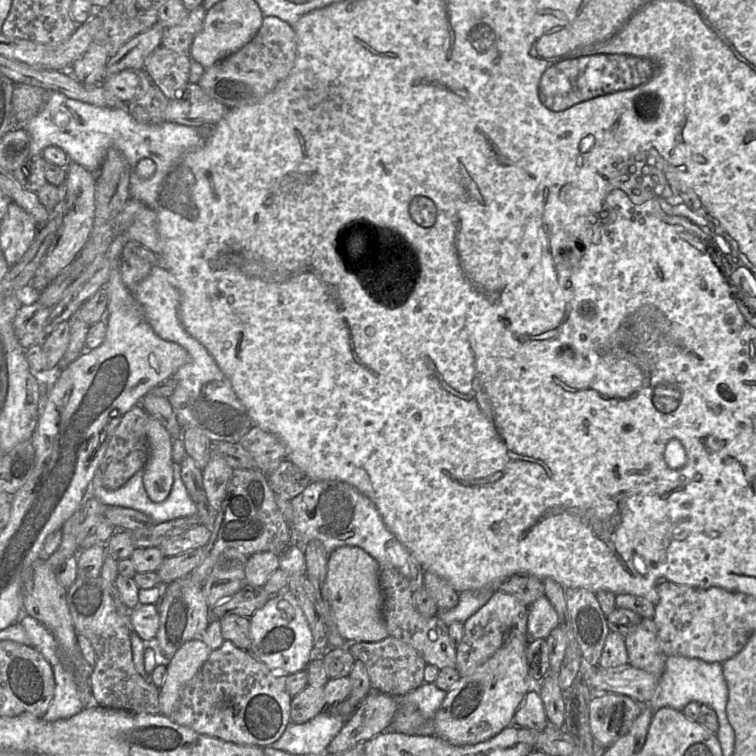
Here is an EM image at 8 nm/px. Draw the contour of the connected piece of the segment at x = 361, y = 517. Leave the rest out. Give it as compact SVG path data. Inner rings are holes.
M336 480L316 481L291 502L291 545L304 548L311 540L318 540L328 555L342 546L356 546L375 558L379 565L398 569L409 581L413 593L424 586L424 570L421 564L385 526L375 504L355 487Z

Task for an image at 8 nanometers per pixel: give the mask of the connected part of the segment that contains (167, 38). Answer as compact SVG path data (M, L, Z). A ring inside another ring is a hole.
M202 4L188 12L182 23L165 30L160 46L189 55L193 40L201 31L206 14Z

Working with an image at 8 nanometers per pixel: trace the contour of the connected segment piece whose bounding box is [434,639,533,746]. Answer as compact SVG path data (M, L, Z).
M509 639L473 673L460 677L435 714L435 735L454 745L475 745L493 738L512 725L516 710L533 687L528 669L527 645L520 639Z

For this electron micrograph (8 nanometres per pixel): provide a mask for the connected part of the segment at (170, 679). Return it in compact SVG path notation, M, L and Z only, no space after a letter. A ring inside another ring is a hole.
M193 639L183 644L167 665L167 676L159 690L161 713L171 716L178 706L180 694L186 683L198 672L212 650L203 639Z

